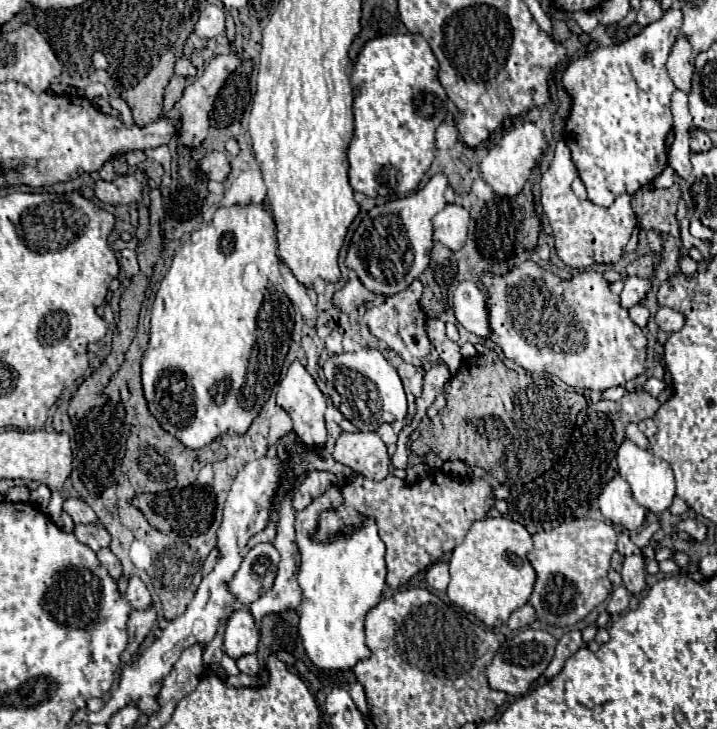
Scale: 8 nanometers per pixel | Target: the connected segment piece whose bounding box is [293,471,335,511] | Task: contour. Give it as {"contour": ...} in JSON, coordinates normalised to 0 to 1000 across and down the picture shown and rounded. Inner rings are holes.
{"contour":[[[434,646],[428,649],[428,657],[420,663],[420,668],[411,671],[409,693],[414,701],[425,698],[428,687],[437,687],[442,679],[456,674],[462,665],[467,665],[467,652],[456,646]]]}

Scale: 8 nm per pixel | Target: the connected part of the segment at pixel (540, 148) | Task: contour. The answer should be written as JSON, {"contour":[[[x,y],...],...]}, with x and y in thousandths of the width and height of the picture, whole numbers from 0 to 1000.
{"contour":[[[729,169],[727,174],[704,182],[699,188],[699,193],[682,204],[679,215],[671,221],[668,232],[671,232],[671,243],[679,254],[685,254],[688,265],[693,267],[721,267],[732,248],[738,246],[738,235],[746,229],[746,224],[755,218],[757,207],[760,207],[763,196],[757,191],[757,182],[743,171],[743,169]]]}

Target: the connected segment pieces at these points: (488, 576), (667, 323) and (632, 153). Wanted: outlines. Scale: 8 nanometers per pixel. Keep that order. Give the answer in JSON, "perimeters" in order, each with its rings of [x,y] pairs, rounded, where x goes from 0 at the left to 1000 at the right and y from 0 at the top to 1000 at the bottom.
{"perimeters":[[[[679,709],[662,715],[649,742],[632,753],[626,770],[626,822],[682,860],[702,857],[715,838],[727,835],[738,824],[743,811],[746,783],[735,770],[735,759],[741,753],[741,734],[727,717],[707,709]]],[[[922,421],[914,432],[914,443],[919,446],[919,451],[930,454],[930,457],[939,457],[939,454],[947,454],[953,451],[955,446],[955,435],[953,429],[947,429],[944,424],[936,424],[936,421]]],[[[933,12],[925,26],[897,37],[897,43],[863,62],[833,64],[821,73],[813,73],[794,84],[788,95],[780,97],[780,111],[785,122],[796,133],[796,150],[788,166],[785,191],[796,207],[796,221],[805,229],[805,237],[819,259],[819,273],[830,281],[849,284],[858,270],[877,265],[883,267],[897,254],[908,251],[930,226],[930,185],[936,182],[939,160],[936,160],[936,130],[941,128],[941,117],[930,100],[930,78],[936,73],[939,59],[947,51],[953,23],[950,15]]]]}

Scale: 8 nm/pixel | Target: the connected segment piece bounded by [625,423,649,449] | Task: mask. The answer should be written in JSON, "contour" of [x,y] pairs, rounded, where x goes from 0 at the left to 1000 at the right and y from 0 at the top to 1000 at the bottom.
{"contour":[[[880,580],[880,583],[874,583],[874,588],[872,588],[872,597],[874,597],[874,602],[880,602],[886,610],[891,610],[894,616],[902,616],[902,602],[900,602],[900,597],[888,588],[888,583],[886,580]]]}

